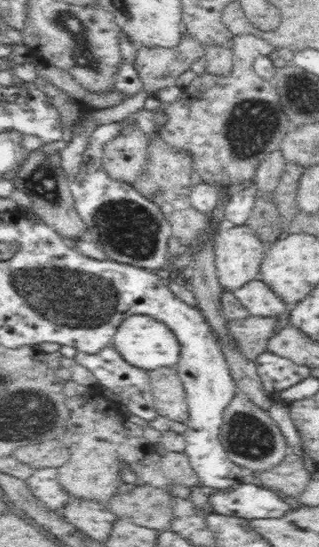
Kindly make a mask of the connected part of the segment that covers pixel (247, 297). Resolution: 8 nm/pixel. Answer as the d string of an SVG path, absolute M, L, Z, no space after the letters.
M252 280L238 288L233 294L242 306L248 309L250 316L278 317L286 311L288 304L284 303L264 282Z

